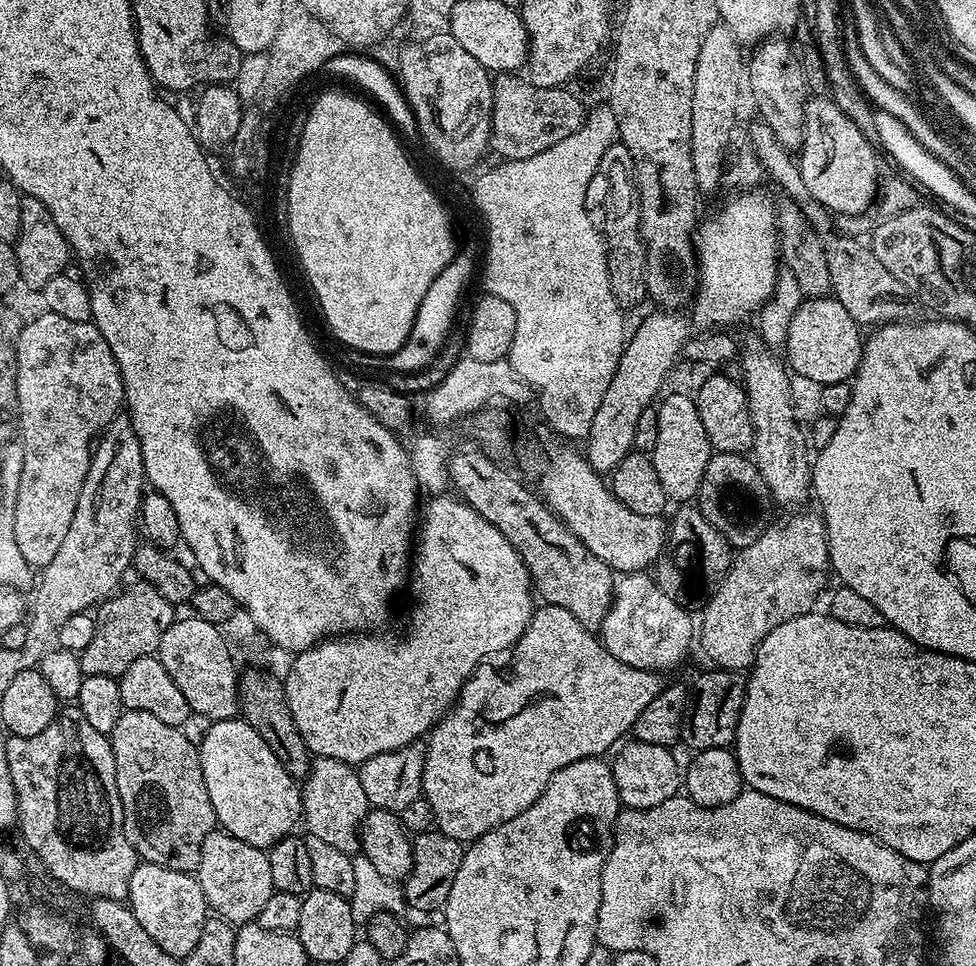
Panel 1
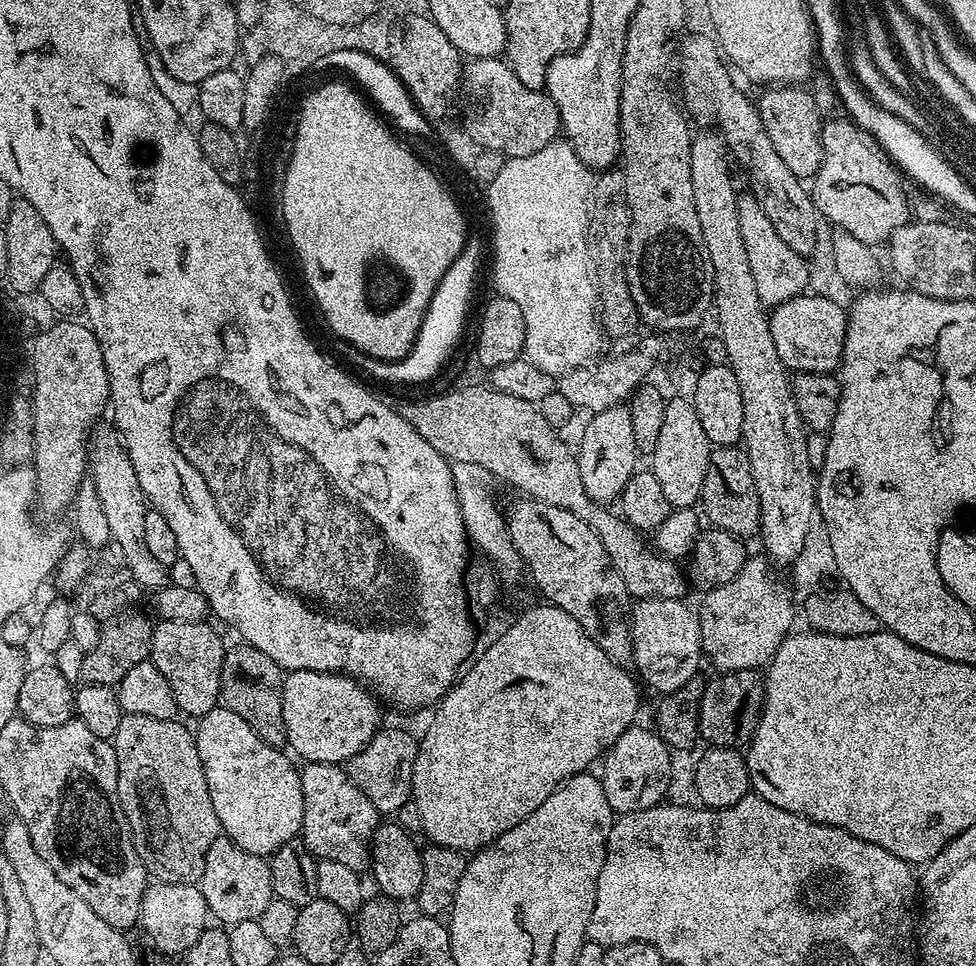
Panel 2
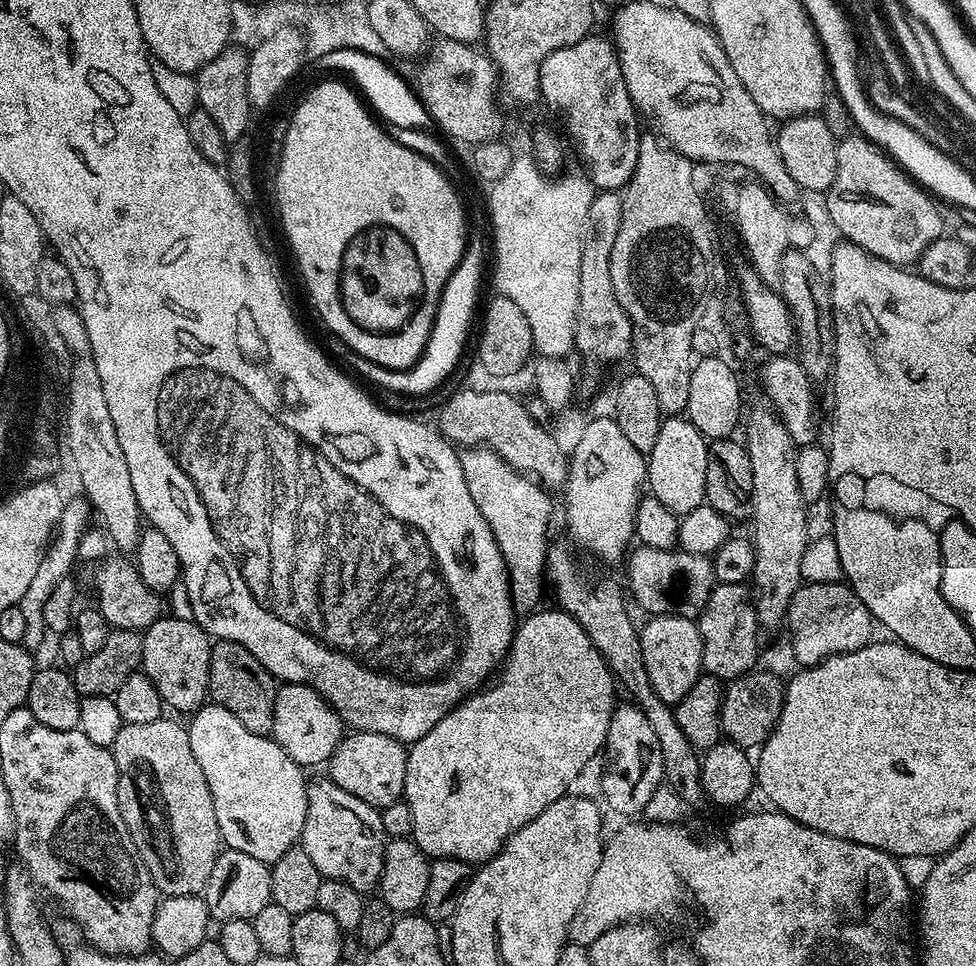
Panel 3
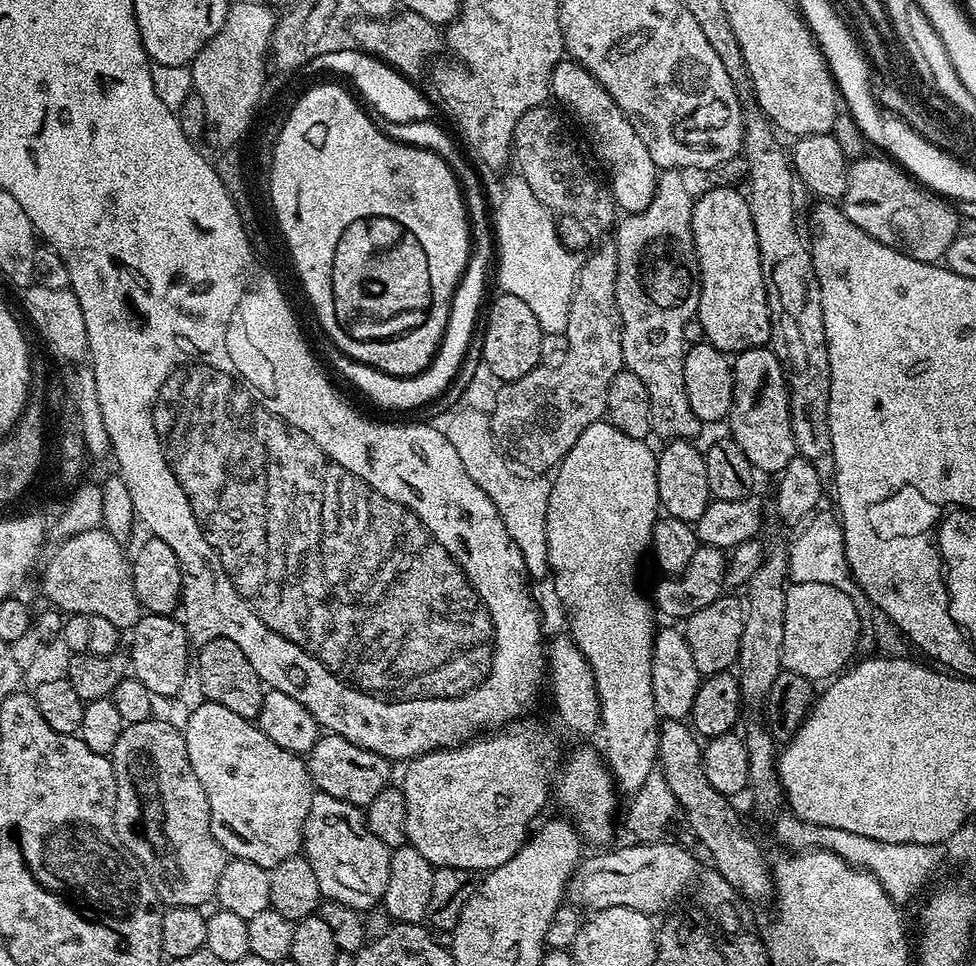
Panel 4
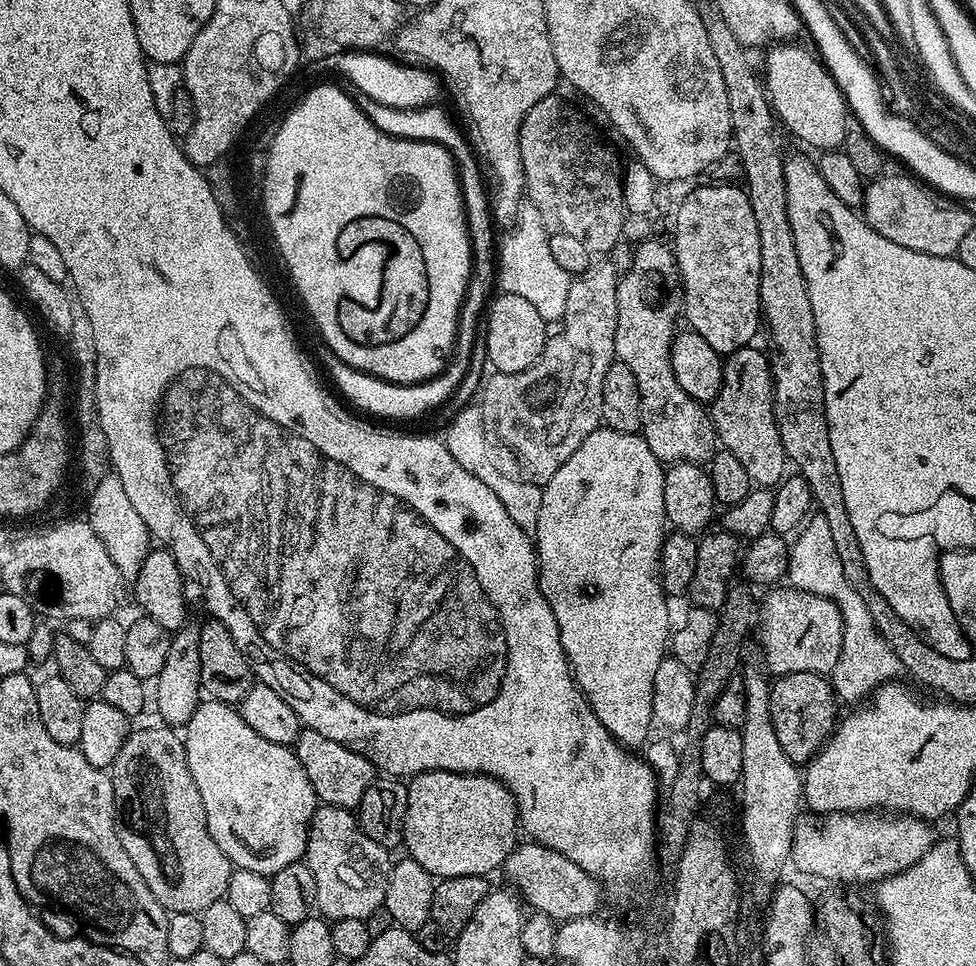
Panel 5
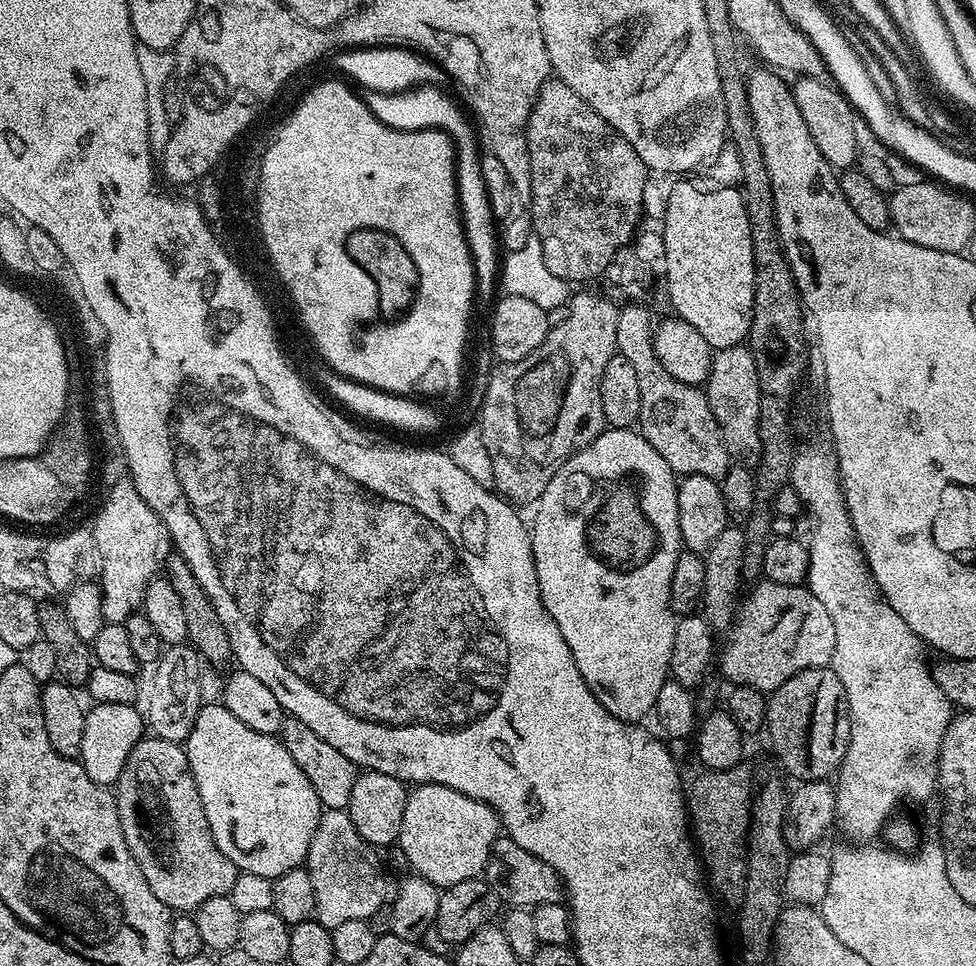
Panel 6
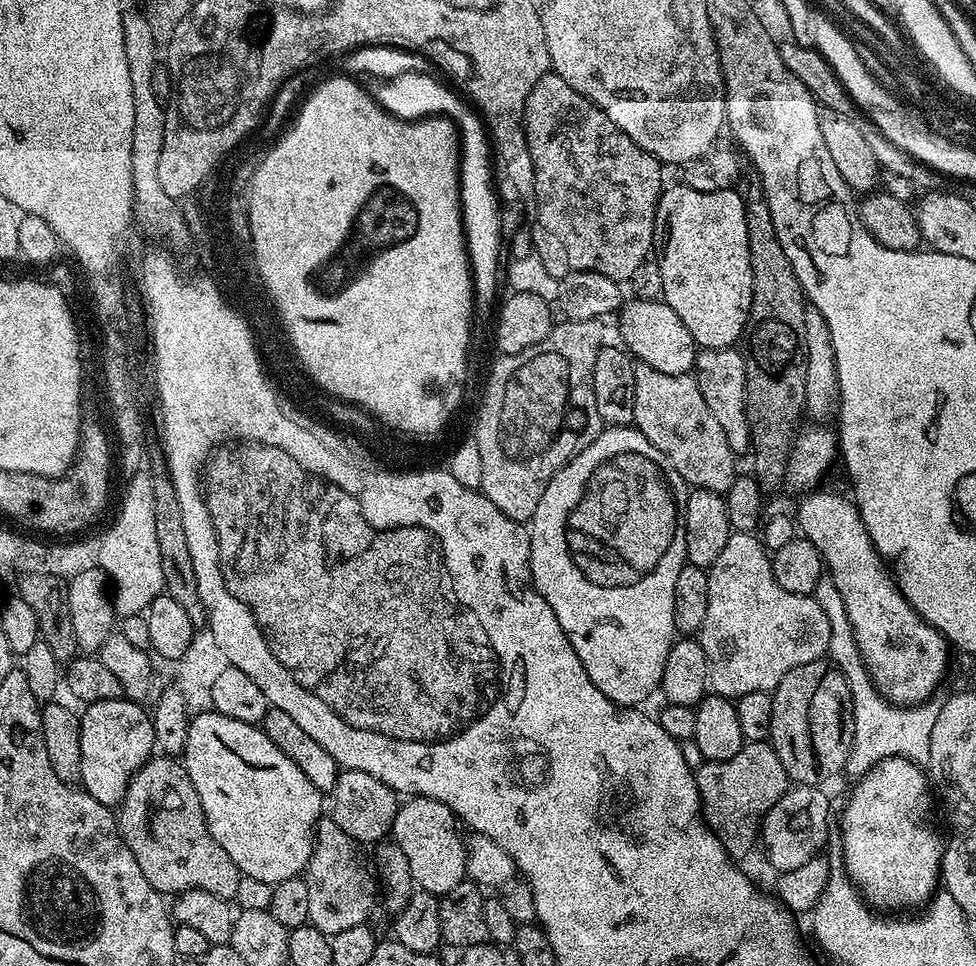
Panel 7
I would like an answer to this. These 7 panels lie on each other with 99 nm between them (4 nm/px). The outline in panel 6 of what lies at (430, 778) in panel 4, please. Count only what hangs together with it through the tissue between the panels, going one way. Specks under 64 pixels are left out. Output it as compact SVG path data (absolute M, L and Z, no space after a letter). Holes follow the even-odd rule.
M418 784L408 793L406 814L402 814L398 848L404 851L408 864L415 875L434 882L443 890L458 882L475 880L488 865L492 857L492 847L497 836L501 835L500 819L495 810L483 800L475 800L445 784Z

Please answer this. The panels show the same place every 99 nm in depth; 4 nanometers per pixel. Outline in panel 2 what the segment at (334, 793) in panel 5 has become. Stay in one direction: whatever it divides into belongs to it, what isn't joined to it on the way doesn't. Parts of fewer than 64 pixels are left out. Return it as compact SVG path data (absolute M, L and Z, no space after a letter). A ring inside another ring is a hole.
M381 727L374 738L358 754L347 761L348 776L366 794L366 798L381 814L394 814L402 805L412 800L412 775L414 774L414 758L420 745L417 737L403 732L400 728Z

